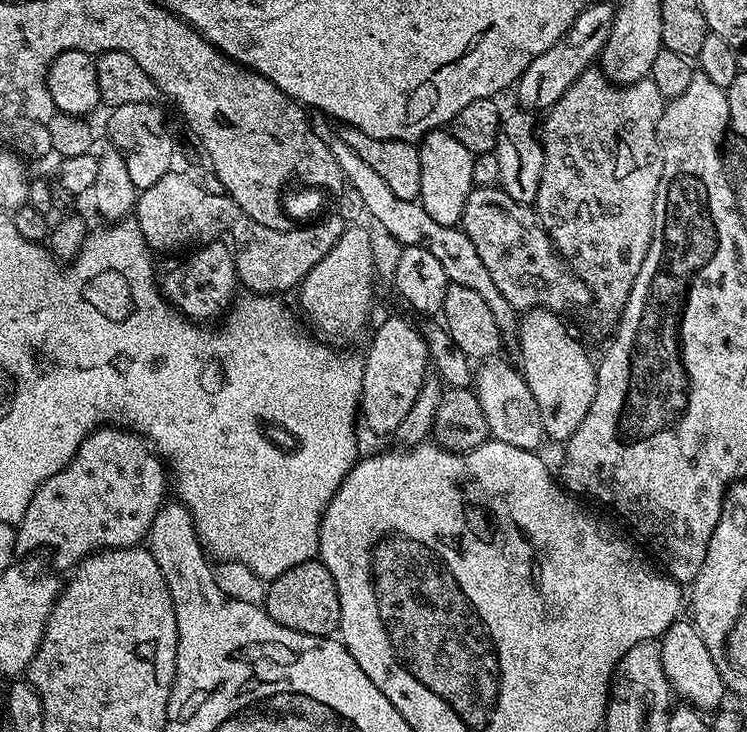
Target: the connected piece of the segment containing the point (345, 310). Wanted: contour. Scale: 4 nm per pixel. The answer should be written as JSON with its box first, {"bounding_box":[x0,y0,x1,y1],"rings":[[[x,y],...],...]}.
{"bounding_box":[298,226,375,341],"rings":[[[348,226],[333,249],[304,276],[298,285],[300,308],[325,341],[352,340],[363,330],[372,312],[372,275],[375,272],[371,234],[364,228]]]}

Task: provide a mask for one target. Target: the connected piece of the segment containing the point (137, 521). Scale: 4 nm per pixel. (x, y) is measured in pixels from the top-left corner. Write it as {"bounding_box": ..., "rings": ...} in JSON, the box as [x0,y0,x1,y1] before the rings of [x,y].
{"bounding_box":[15,426,166,566],"rings":[[[119,426],[97,427],[81,442],[72,463],[44,481],[34,498],[30,498],[26,514],[15,525],[17,557],[28,558],[39,553],[39,548],[49,548],[58,563],[75,566],[105,548],[137,547],[147,537],[154,514],[165,503],[164,476],[166,480],[166,465],[145,437]]]}

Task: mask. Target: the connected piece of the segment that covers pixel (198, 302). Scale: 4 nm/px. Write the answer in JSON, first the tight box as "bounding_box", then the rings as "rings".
{"bounding_box":[162,242,238,322],"rings":[[[213,242],[204,247],[197,247],[195,251],[185,256],[188,257],[181,264],[174,265],[165,274],[164,284],[162,280],[162,295],[176,311],[182,313],[187,319],[197,322],[215,321],[212,319],[216,315],[219,317],[229,311],[237,295],[238,279],[233,249],[227,243]]]}

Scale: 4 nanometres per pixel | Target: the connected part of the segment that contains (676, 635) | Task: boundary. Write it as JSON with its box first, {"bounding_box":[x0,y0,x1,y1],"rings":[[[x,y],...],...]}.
{"bounding_box":[658,618,726,712],"rings":[[[677,618],[659,639],[658,651],[662,654],[663,670],[666,671],[673,693],[681,701],[703,712],[710,712],[724,702],[722,700],[724,692],[726,693],[726,685],[695,623],[685,620]]]}

